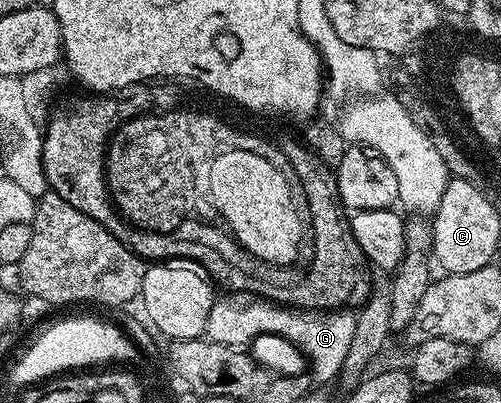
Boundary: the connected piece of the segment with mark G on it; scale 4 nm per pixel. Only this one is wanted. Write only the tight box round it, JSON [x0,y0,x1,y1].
[205,292,356,383]

